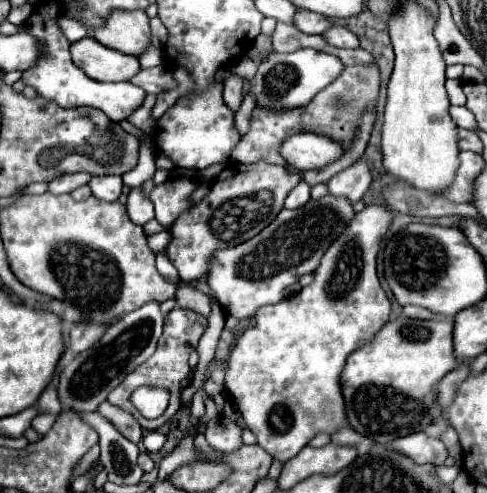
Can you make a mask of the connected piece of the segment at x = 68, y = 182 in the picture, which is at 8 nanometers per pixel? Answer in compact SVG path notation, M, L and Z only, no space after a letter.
M80 171L80 173L74 173L74 175L60 175L60 179L54 179L50 185L48 185L48 191L54 193L54 195L62 195L62 193L70 193L74 191L76 187L80 185L86 185L90 181L92 175Z

